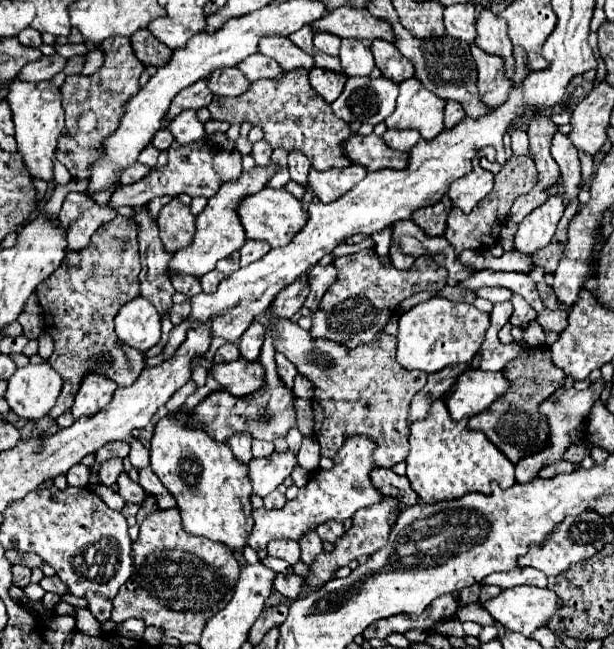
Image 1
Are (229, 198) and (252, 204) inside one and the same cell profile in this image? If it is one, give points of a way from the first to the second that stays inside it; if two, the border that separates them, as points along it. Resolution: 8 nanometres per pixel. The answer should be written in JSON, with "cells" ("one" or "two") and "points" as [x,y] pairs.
{"cells":"two","points":[[248,240],[236,212],[237,207],[247,195],[258,193],[267,186]]}

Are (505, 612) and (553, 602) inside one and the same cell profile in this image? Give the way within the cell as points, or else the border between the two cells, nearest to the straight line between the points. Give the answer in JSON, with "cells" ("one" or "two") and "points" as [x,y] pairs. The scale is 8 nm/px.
{"cells":"one","points":[[505,610],[525,609]]}

